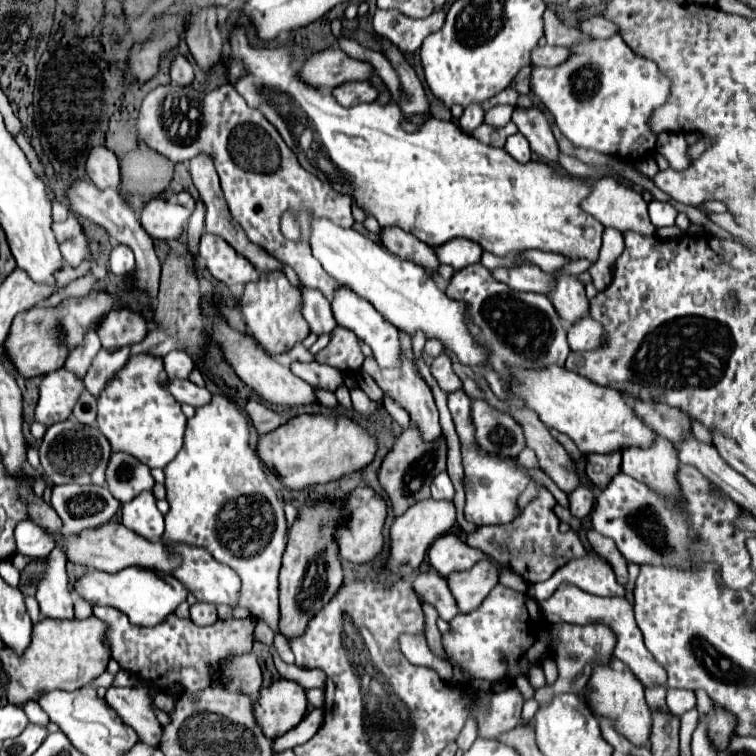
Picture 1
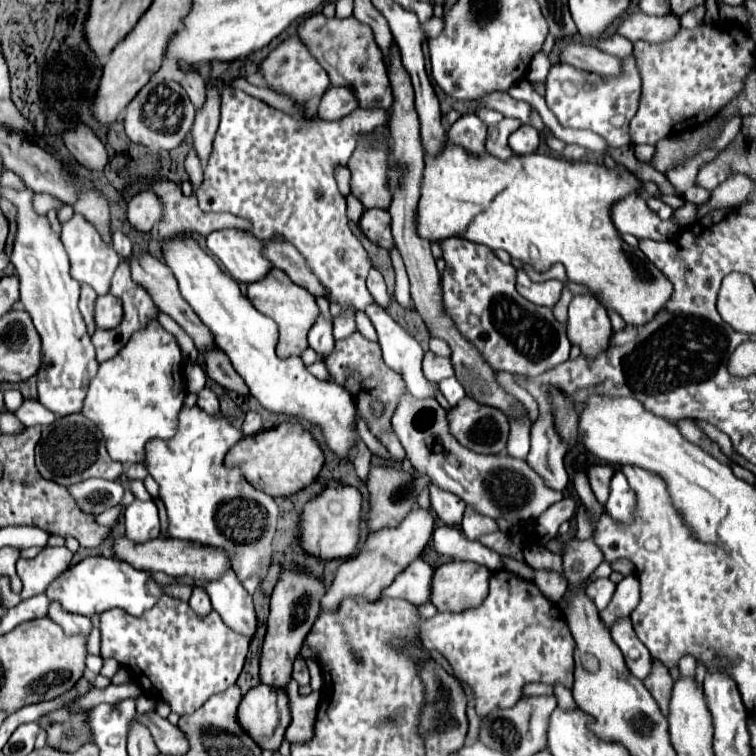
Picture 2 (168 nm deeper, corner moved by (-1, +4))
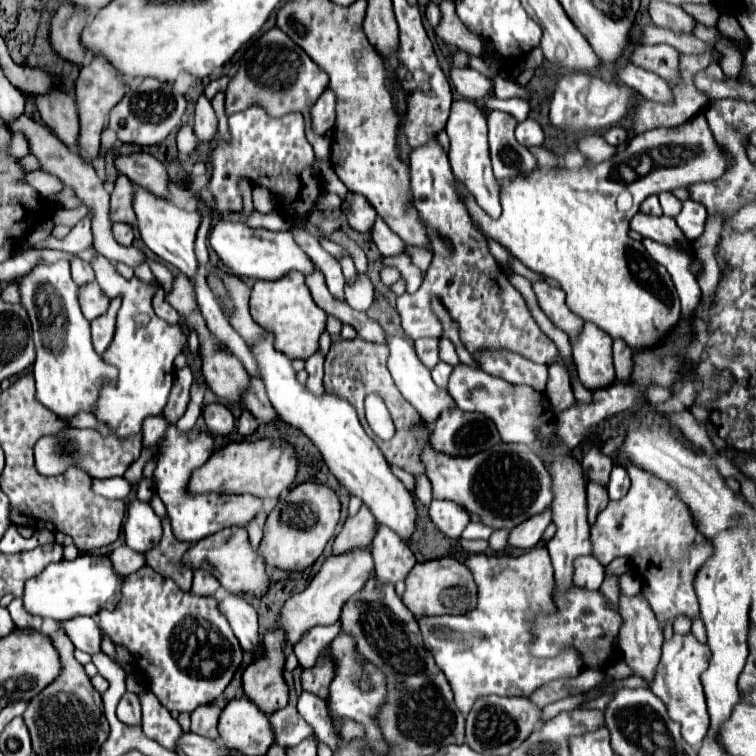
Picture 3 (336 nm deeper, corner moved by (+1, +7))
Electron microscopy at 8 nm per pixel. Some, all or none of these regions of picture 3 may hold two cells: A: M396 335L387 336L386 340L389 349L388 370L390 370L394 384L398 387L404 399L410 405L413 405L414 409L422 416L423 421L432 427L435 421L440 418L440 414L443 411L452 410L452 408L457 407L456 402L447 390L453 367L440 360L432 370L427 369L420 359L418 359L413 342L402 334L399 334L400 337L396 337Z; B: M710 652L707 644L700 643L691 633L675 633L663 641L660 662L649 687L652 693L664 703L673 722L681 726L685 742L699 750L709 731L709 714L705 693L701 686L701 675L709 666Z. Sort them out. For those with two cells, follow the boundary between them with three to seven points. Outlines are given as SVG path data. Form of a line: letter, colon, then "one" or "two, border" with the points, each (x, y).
A: two, border (431, 370), (431, 379), (438, 386), (446, 390)
B: one

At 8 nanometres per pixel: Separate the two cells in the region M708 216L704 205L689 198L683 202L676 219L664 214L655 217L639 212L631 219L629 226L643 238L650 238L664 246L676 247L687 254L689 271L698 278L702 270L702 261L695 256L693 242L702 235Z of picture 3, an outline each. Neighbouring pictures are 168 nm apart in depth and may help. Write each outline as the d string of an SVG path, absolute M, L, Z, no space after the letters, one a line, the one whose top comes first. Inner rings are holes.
M689 198L683 202L683 207L676 218L677 225L689 242L694 242L702 235L708 216L704 205Z
M636 213L630 221L630 229L639 233L643 238L650 238L664 246L676 247L677 250L689 256L689 271L695 278L700 276L702 261L697 259L693 250L693 242L689 242L677 220L673 217L652 216L645 213Z

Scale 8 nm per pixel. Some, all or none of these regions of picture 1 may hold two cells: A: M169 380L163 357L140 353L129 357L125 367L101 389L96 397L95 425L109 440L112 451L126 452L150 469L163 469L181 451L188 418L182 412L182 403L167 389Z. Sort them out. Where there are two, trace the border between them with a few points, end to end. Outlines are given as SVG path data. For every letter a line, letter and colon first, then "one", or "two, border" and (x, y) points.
A: one

